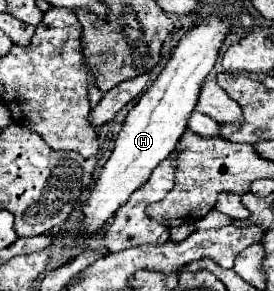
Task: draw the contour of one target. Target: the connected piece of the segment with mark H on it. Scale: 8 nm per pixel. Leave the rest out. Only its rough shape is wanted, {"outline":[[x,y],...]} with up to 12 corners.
{"outline":[[230,22],[188,30],[128,112],[90,198],[94,234],[176,148]]}

